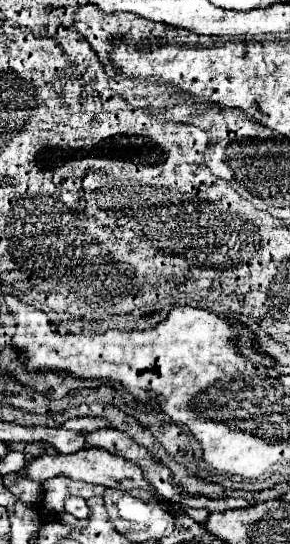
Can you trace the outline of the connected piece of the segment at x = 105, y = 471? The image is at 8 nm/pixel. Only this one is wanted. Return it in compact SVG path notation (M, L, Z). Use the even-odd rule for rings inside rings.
M80 449L80 453L46 453L42 457L36 457L32 461L26 463L26 467L22 471L18 471L18 477L26 477L30 481L36 481L36 483L42 483L42 481L48 481L52 477L58 477L58 475L66 475L70 479L76 479L76 481L88 481L88 483L96 483L96 485L104 485L104 487L116 487L120 491L128 491L128 489L134 489L134 487L144 487L144 489L152 489L152 485L142 477L142 471L118 457L118 455L112 455L112 453L104 453L104 449Z

